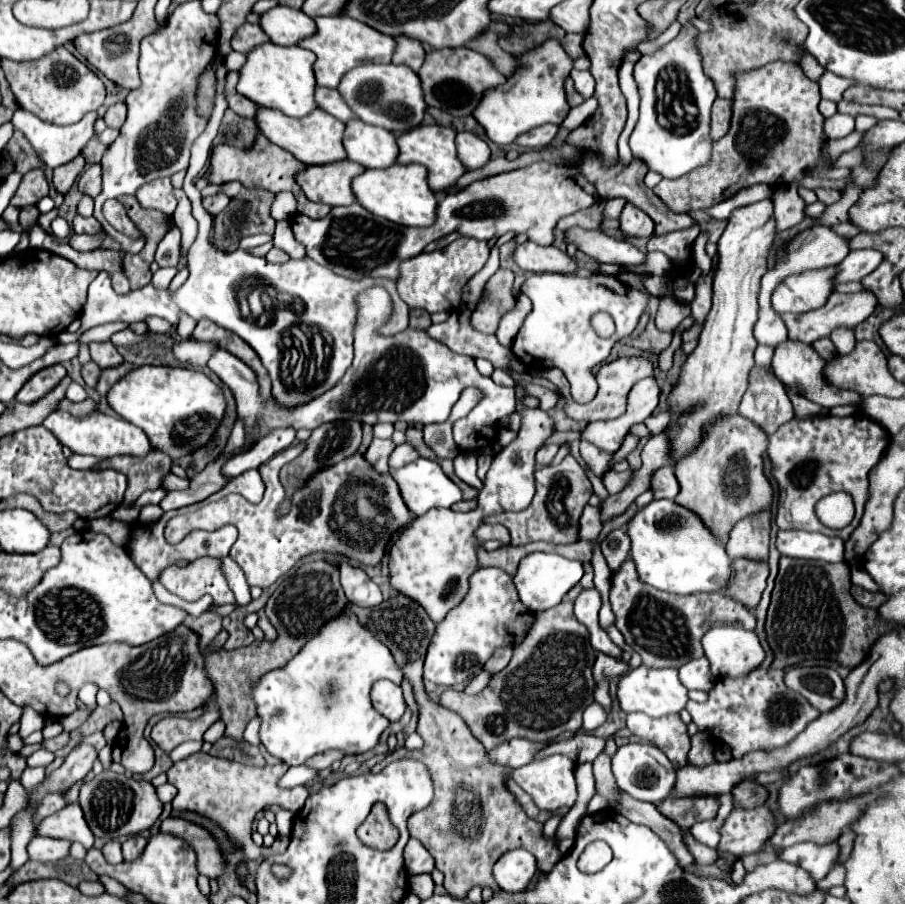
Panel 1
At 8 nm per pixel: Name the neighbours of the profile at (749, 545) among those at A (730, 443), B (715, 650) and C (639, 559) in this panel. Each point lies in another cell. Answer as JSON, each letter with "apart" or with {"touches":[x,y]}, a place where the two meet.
{"A":{"touches":[741,519]},"B":"apart","C":{"touches":[727,552]}}

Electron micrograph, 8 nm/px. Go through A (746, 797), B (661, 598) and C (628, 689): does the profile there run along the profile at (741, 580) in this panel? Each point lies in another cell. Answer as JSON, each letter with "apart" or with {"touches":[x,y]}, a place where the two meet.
{"A":"apart","B":{"touches":[738,601]},"C":"apart"}

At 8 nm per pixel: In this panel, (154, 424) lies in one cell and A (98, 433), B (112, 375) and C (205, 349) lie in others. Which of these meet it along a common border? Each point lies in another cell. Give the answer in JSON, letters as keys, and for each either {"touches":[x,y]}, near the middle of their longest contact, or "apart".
{"A":{"touches":[139,428]},"B":{"touches":[119,379]},"C":{"touches":[190,366]}}

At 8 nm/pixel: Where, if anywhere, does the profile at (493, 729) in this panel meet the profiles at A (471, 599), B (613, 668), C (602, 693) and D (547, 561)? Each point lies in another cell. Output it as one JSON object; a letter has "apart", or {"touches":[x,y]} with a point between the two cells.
{"A":{"touches":[528,630]},"B":{"touches":[592,668]},"C":{"touches":[593,691]},"D":{"touches":[551,607]}}

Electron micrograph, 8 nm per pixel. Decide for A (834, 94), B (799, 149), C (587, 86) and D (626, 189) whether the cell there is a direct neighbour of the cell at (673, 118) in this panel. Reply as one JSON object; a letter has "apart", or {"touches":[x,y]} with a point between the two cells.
{"A":"apart","B":{"touches":[693,168]},"C":"apart","D":{"touches":[642,162]}}

